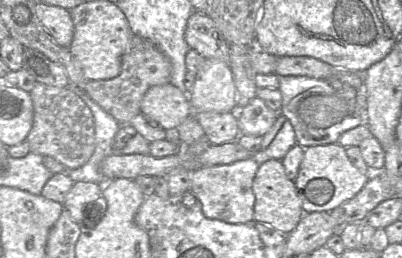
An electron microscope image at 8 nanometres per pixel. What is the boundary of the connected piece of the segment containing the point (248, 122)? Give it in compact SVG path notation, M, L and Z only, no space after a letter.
M253 98L245 107L237 110L240 134L264 136L274 125L278 114L280 113L270 109L260 98Z

